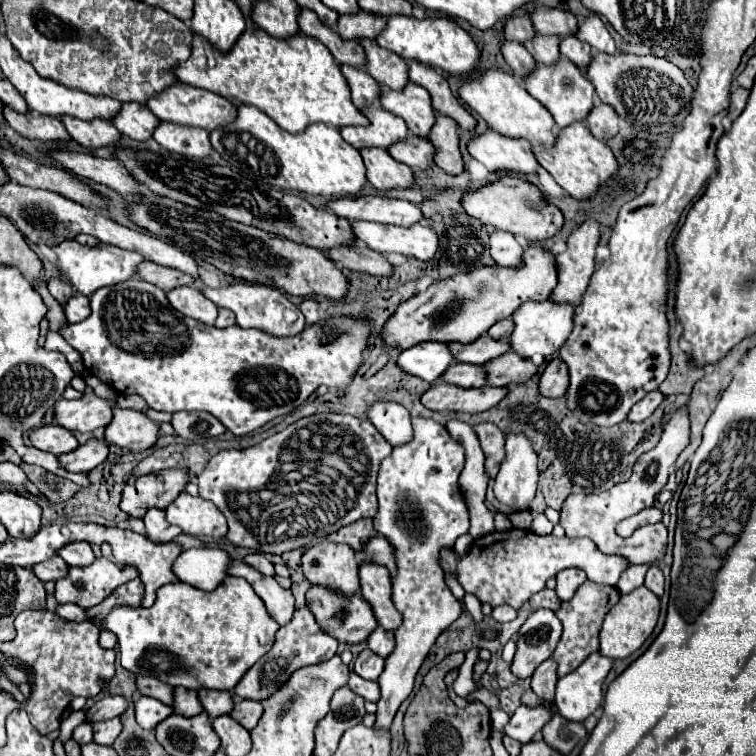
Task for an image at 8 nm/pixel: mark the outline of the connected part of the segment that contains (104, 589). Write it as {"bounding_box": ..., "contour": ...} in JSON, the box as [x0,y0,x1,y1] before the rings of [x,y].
{"bounding_box":[57,559,139,607],"contour":[[[95,559],[87,567],[71,567],[65,579],[57,581],[57,603],[75,603],[81,607],[93,607],[101,603],[113,589],[135,579],[139,573],[131,567],[119,567],[109,559]]]}

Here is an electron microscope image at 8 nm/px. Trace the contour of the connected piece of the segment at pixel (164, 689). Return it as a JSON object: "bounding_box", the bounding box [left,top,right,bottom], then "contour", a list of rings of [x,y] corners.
{"bounding_box":[135,677,173,705],"contour":[[[135,677],[135,685],[137,685],[137,691],[141,695],[149,695],[153,699],[159,699],[165,705],[173,703],[173,689],[171,689],[171,685],[159,681],[155,677]]]}

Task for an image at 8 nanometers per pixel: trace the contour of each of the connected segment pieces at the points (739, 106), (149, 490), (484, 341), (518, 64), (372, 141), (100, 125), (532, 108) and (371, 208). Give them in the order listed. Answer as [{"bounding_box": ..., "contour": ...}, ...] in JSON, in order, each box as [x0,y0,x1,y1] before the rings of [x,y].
[{"bounding_box":[727,87,749,121],"contour":[[[737,87],[737,89],[731,93],[731,105],[729,105],[729,113],[727,113],[727,117],[729,117],[731,121],[735,121],[735,119],[741,115],[741,111],[743,111],[745,105],[747,105],[747,99],[749,99],[749,91],[743,89],[743,87]]]},{"bounding_box":[121,469,187,517],"contour":[[[165,469],[159,475],[139,477],[125,485],[121,509],[129,517],[143,517],[151,507],[167,509],[167,505],[183,491],[187,481],[185,469]]]},{"bounding_box":[447,335,509,365],"contour":[[[487,335],[475,339],[473,343],[467,343],[467,345],[447,343],[447,347],[451,349],[451,353],[455,353],[455,361],[471,363],[471,365],[483,365],[509,351],[507,341],[495,341]]]},{"bounding_box":[501,41,535,79],"contour":[[[505,41],[501,45],[501,53],[503,53],[507,65],[511,67],[511,71],[515,73],[515,77],[519,77],[519,79],[525,79],[535,69],[535,59],[521,43]]]},{"bounding_box":[339,105,409,149],"contour":[[[375,105],[371,109],[363,109],[363,115],[371,121],[367,127],[343,127],[339,129],[341,137],[349,141],[355,149],[369,149],[369,147],[381,147],[389,149],[397,141],[403,141],[407,137],[409,129],[403,119],[397,115],[385,111],[383,107]]]},{"bounding_box":[61,117,121,149],"contour":[[[61,117],[69,135],[87,149],[101,149],[111,147],[121,141],[121,133],[115,129],[113,123],[107,121],[81,121],[75,117]]]},{"bounding_box":[459,69,557,147],"contour":[[[489,69],[479,79],[465,81],[459,89],[459,95],[479,117],[485,119],[489,129],[495,129],[505,137],[523,137],[531,143],[541,143],[545,147],[551,147],[557,141],[557,125],[551,113],[535,97],[531,97],[527,89],[521,87],[519,79],[509,73]]]},{"bounding_box":[329,197,423,227],"contour":[[[343,197],[329,203],[329,209],[339,217],[349,221],[375,221],[375,223],[391,223],[399,227],[409,227],[423,221],[423,211],[401,199],[387,199],[387,197]]]}]

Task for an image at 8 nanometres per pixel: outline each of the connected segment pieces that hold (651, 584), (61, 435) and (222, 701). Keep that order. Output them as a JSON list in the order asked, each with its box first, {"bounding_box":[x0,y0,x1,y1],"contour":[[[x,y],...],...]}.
[{"bounding_box":[645,565,663,597],"contour":[[[651,565],[645,577],[645,587],[651,589],[657,597],[663,597],[663,571],[657,565]]]},{"bounding_box":[29,425,79,455],"contour":[[[43,425],[41,429],[35,429],[29,433],[29,439],[33,443],[33,447],[41,449],[41,451],[49,451],[53,455],[63,455],[63,453],[71,453],[79,447],[79,441],[75,439],[75,435],[67,429],[63,429],[61,425]]]},{"bounding_box":[197,689,233,719],"contour":[[[199,689],[197,695],[199,695],[199,701],[201,701],[205,713],[209,715],[209,719],[225,715],[225,713],[229,713],[233,709],[233,697],[231,697],[231,693],[211,691],[211,689]]]}]

